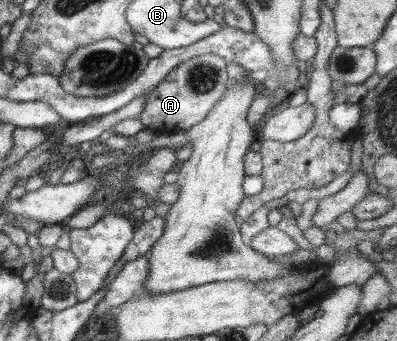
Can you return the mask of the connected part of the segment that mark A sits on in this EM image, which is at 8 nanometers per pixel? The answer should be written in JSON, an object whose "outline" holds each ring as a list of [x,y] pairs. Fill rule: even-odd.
{"outline":[[[215,53],[194,55],[186,61],[180,61],[144,95],[145,105],[138,119],[144,128],[154,130],[158,136],[188,130],[212,110],[216,100],[224,94],[228,81],[223,57]]]}

